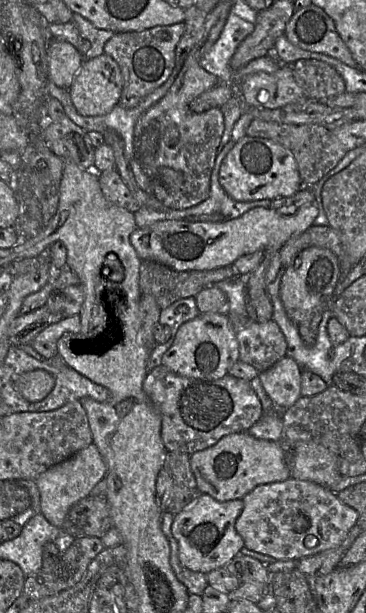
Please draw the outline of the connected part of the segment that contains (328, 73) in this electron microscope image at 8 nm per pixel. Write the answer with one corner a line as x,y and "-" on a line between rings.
300,59
292,66
294,78
306,98
326,100
346,91
341,74
326,62
317,59

